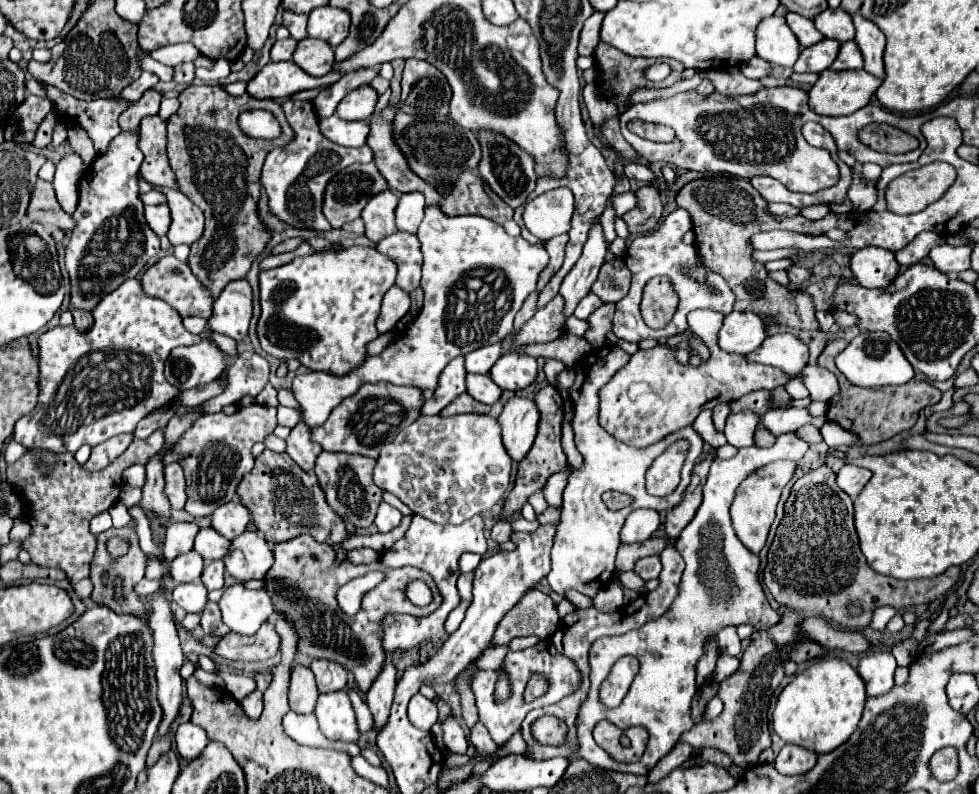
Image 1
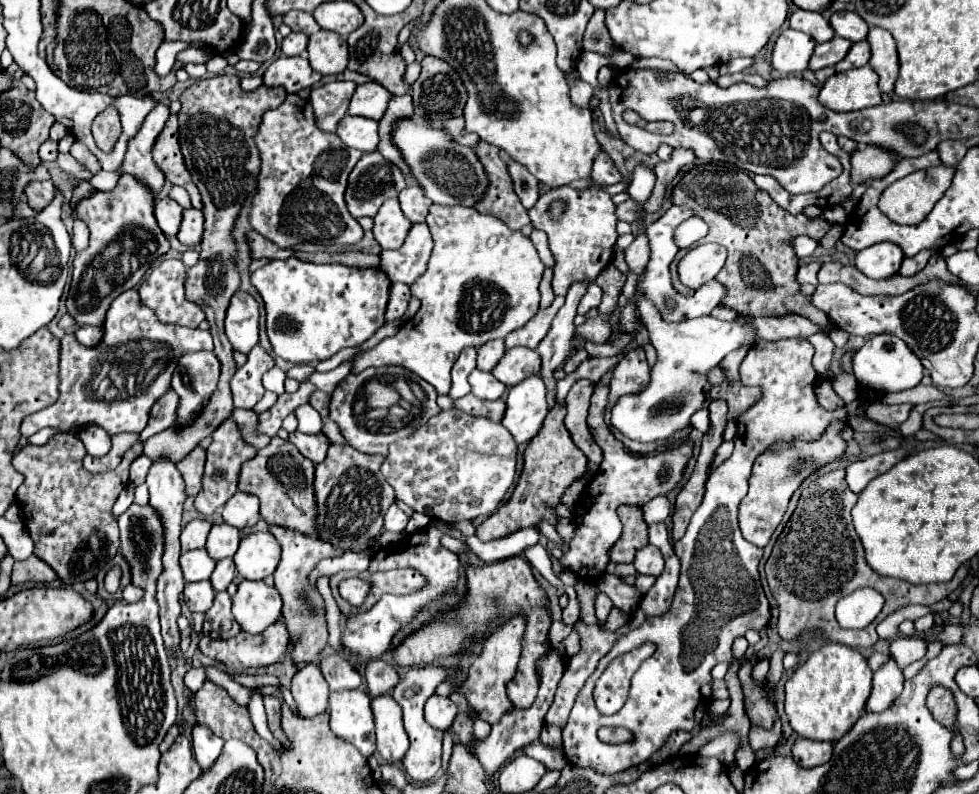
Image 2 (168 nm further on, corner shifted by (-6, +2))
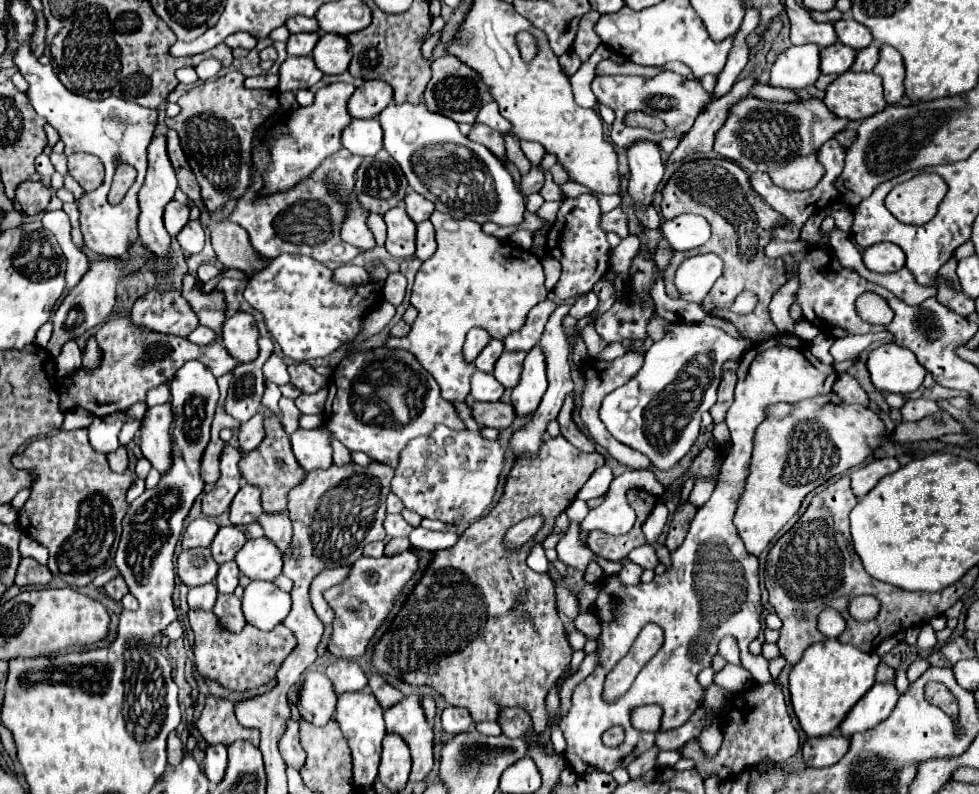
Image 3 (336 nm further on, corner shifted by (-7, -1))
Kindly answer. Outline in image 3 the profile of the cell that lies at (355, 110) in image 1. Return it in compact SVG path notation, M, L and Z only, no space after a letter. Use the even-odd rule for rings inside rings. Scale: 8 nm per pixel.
M367 80L349 100L349 114L353 118L375 118L393 100L393 88L383 80Z

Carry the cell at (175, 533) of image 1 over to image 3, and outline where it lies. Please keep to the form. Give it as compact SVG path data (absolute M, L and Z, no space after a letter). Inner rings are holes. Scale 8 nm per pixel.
M197 518L193 520L187 530L183 532L183 548L189 550L189 548L207 548L211 544L211 540L215 538L219 526L207 518Z

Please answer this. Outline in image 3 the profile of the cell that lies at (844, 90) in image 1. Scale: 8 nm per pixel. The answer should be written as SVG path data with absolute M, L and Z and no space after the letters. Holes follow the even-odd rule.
M851 70L827 86L823 102L835 116L849 120L865 120L887 106L881 78L875 72L857 74Z

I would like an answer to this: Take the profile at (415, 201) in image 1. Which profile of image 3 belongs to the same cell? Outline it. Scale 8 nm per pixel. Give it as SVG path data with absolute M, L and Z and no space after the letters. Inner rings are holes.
M409 192L403 202L405 202L405 210L407 210L409 218L411 218L415 224L419 224L419 222L423 222L423 220L429 220L431 212L435 210L433 204L431 204L429 200L425 200L423 196L419 196L417 192Z

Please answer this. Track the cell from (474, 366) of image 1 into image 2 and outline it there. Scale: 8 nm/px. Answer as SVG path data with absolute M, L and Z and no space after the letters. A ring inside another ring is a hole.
M494 339L494 341L488 341L486 345L480 345L478 347L478 369L492 371L504 353L506 353L506 347L502 339Z

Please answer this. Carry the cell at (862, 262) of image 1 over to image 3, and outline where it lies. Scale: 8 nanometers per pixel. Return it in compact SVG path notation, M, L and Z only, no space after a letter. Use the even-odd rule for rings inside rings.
M881 242L869 246L863 252L863 262L871 272L891 274L891 272L899 272L905 266L905 254L899 246L891 242Z

